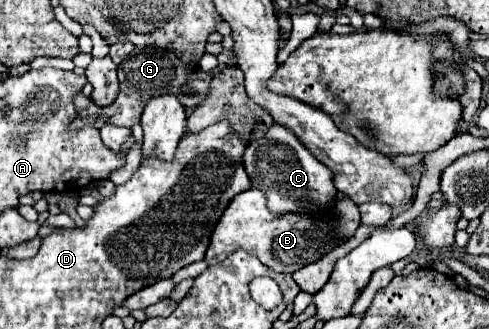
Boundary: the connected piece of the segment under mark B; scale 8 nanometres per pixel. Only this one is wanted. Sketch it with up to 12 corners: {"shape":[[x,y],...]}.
{"shape":[[265,193],[231,199],[211,233],[207,265],[245,249],[295,273],[347,241],[357,205],[337,199],[329,221],[275,219]]}

